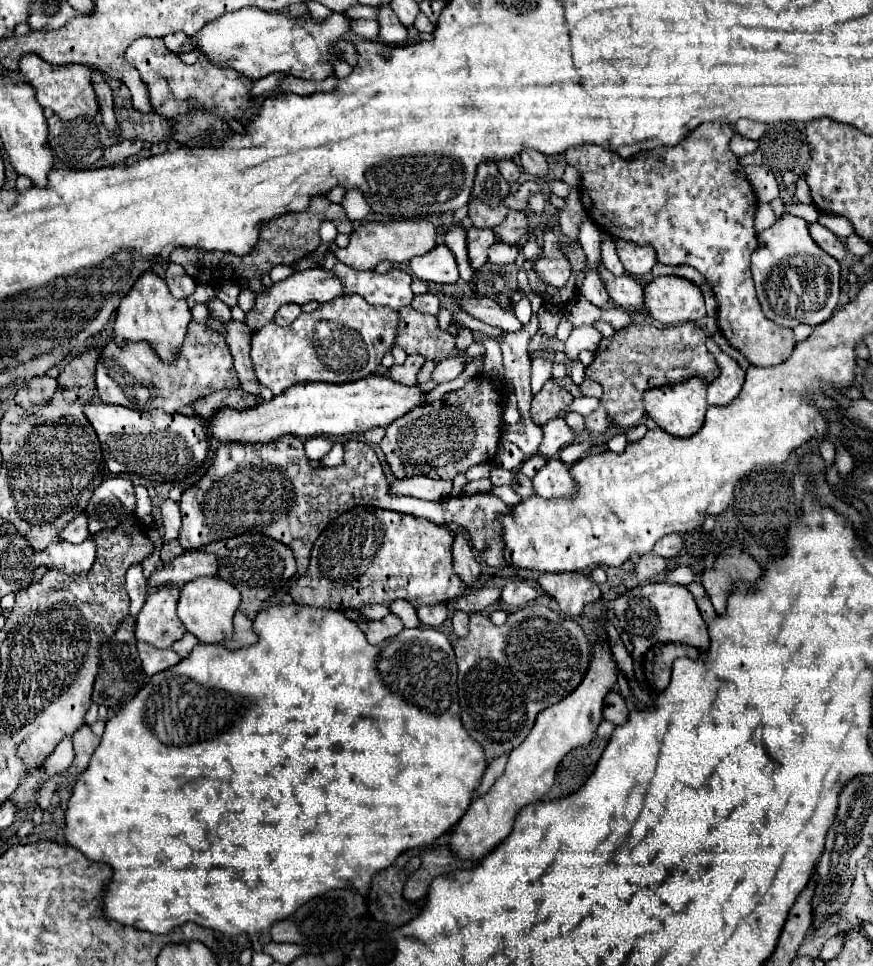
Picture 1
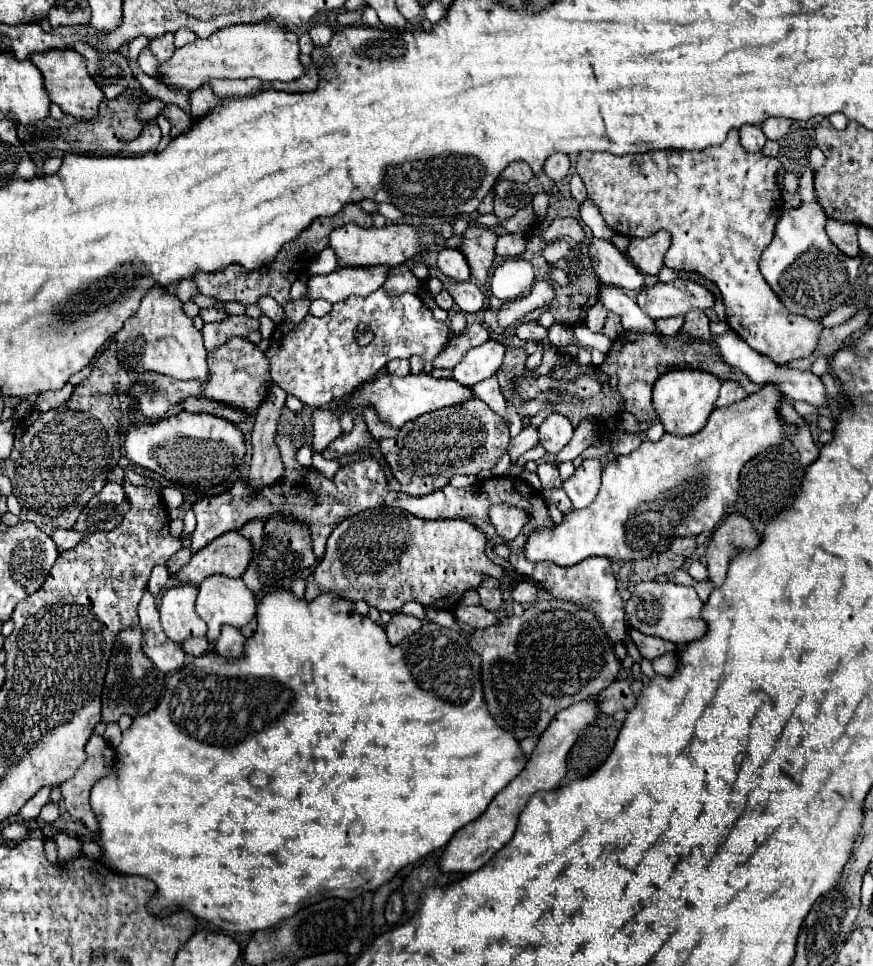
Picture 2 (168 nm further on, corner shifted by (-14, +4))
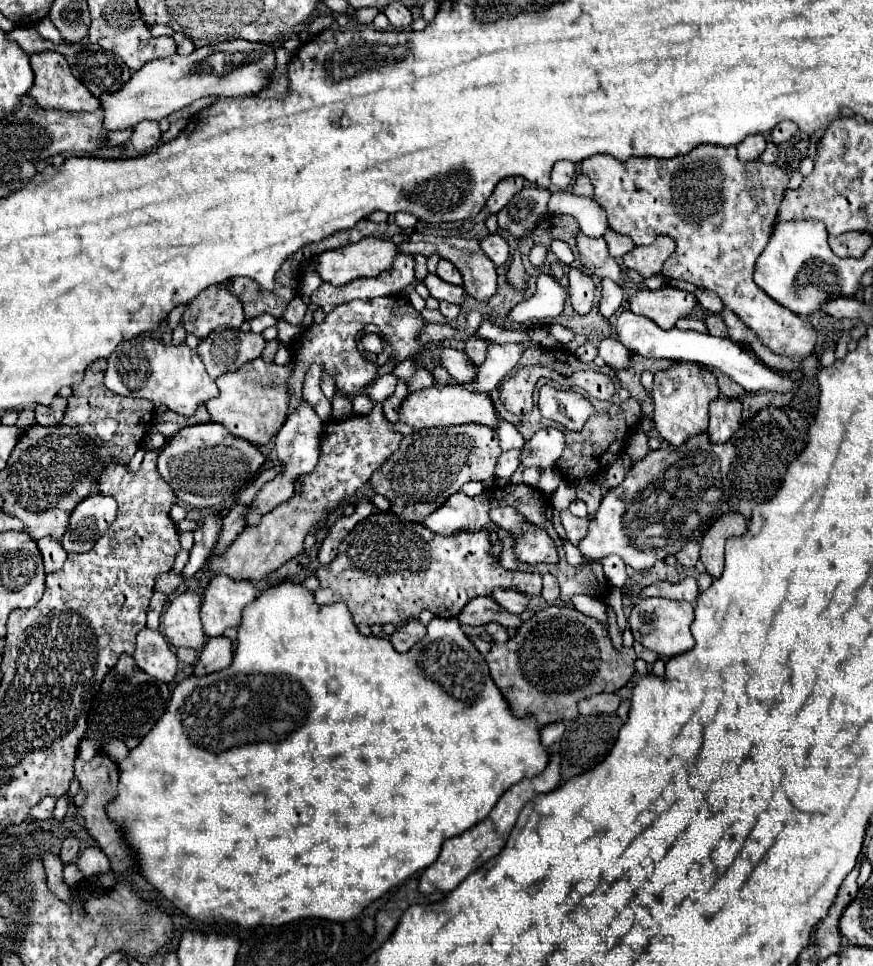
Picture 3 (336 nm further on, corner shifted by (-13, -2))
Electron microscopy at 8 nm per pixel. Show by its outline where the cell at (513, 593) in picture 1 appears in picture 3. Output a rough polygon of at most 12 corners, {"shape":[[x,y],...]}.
{"shape":[[497,589],[491,597],[509,613],[521,615],[527,595],[515,589]]}

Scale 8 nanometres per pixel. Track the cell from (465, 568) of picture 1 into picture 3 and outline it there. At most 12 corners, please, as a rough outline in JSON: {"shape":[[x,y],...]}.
{"shape":[[475,597],[459,623],[497,621],[507,629],[521,625],[519,615],[505,611],[493,597]]}

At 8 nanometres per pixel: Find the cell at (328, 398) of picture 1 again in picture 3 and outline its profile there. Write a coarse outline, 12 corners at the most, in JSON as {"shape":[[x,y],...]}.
{"shape":[[433,385],[405,397],[413,429],[483,423],[497,429],[485,393]]}

